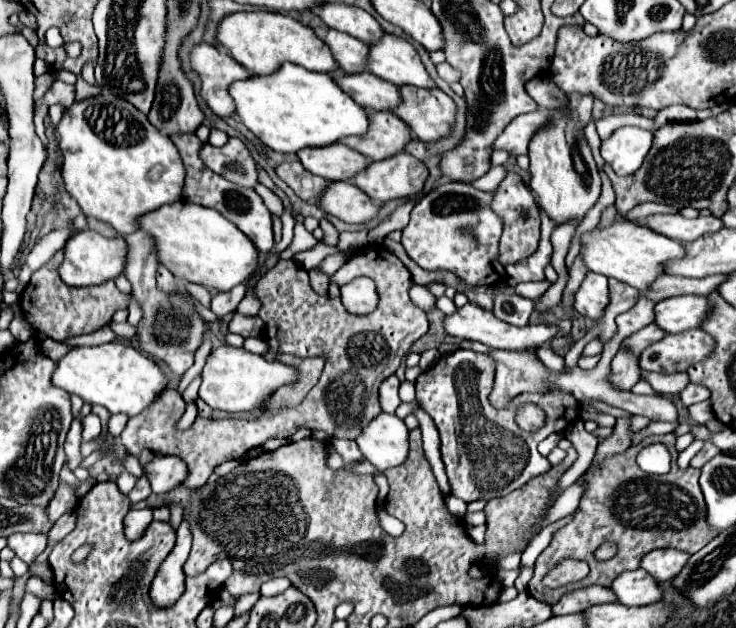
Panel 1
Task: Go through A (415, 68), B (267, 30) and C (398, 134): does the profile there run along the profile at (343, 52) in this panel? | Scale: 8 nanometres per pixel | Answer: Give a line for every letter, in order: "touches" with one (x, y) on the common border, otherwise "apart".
A: touches (366, 58)
B: touches (330, 52)
C: apart

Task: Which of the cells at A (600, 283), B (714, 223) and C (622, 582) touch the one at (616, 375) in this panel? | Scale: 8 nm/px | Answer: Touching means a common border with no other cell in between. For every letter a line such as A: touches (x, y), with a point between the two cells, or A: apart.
A: apart
B: apart
C: apart

